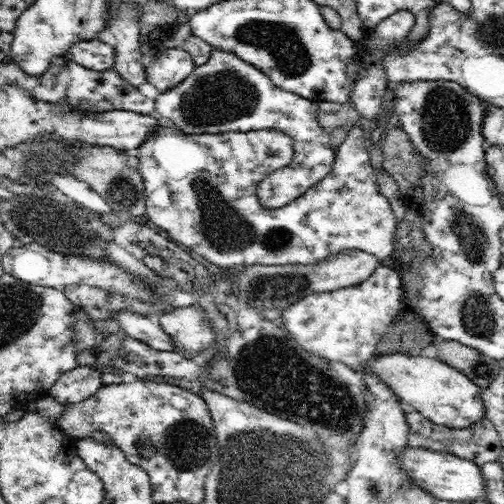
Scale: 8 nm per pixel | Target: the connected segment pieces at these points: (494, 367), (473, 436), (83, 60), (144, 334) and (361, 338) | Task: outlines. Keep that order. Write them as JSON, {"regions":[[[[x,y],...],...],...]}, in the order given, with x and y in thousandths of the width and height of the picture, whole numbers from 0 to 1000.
{"regions":[[[[865,667],[861,683],[869,712],[917,736],[956,774],[988,746],[994,734],[994,718],[956,702],[942,690],[917,685],[913,679],[885,677]]],[[[823,815],[806,821],[812,861],[808,881],[821,889],[843,889],[899,901],[942,917],[948,923],[988,915],[994,907],[996,879],[992,859],[976,841],[976,835],[958,835],[954,841],[940,841],[933,849],[893,849],[891,845],[861,841],[855,833],[841,829],[837,819]]],[[[187,77],[143,87],[129,111],[171,137],[202,141],[228,131],[230,101],[218,87]]],[[[258,617],[234,619],[222,627],[238,641],[240,655],[286,685],[302,688],[306,694],[321,698],[355,698],[345,675],[321,653],[319,641],[310,629],[294,629],[282,623],[266,623]]],[[[756,522],[734,552],[706,567],[627,579],[591,595],[571,615],[560,617],[563,649],[615,702],[653,718],[679,718],[698,734],[718,734],[722,722],[744,706],[770,645],[802,611],[796,552],[792,538]]]]}

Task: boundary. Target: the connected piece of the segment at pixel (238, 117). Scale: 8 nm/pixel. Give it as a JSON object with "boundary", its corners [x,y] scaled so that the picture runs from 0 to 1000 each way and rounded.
{"boundary":[[[421,95],[421,111],[403,131],[393,131],[345,175],[319,183],[308,196],[308,216],[369,266],[440,266],[456,260],[490,264],[494,258],[552,256],[581,274],[581,313],[571,329],[528,349],[510,371],[516,405],[528,413],[556,413],[597,391],[617,369],[635,361],[661,335],[667,304],[655,292],[651,262],[631,248],[631,204],[607,198],[587,185],[552,175],[536,153],[516,145],[504,131],[480,121],[458,103]]]}

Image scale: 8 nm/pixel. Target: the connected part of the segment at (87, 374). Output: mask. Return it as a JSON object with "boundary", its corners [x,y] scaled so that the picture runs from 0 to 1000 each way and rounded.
{"boundary":[[[153,726],[123,742],[93,778],[125,808],[165,798],[204,764],[200,740],[188,726]]]}

